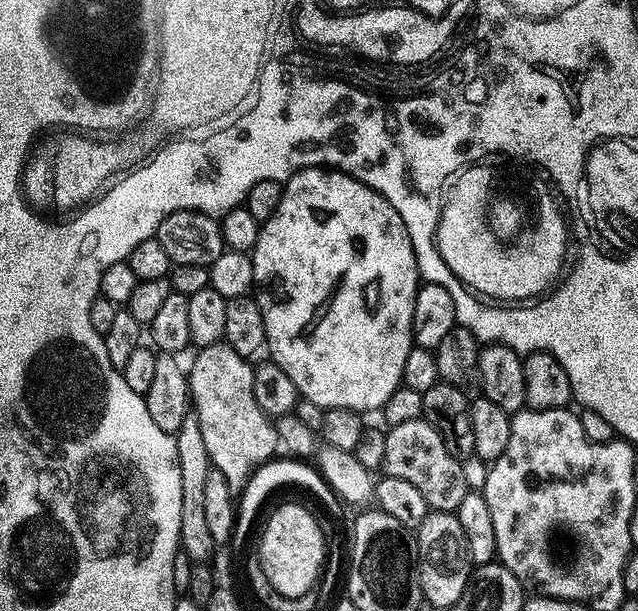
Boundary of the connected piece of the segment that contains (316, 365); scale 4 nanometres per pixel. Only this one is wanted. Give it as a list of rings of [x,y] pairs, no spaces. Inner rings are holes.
[[[310,168],[299,170],[283,183],[283,200],[275,208],[275,216],[261,223],[257,246],[251,252],[254,266],[253,286],[258,308],[262,312],[265,325],[265,343],[268,357],[292,380],[298,395],[313,406],[321,406],[322,411],[331,409],[349,409],[358,412],[365,410],[380,411],[388,398],[402,385],[403,363],[407,361],[407,352],[415,345],[413,341],[413,317],[415,316],[415,296],[419,285],[417,257],[407,236],[403,216],[391,208],[391,204],[378,190],[363,184],[358,178],[336,168]]]

